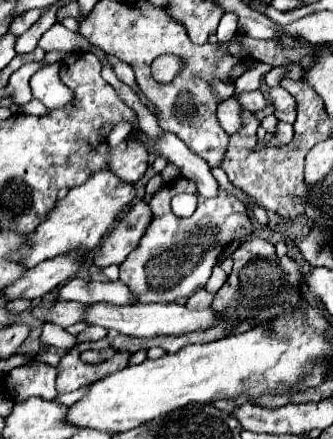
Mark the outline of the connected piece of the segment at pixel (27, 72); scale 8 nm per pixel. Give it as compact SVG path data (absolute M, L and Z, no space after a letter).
M25 63L21 69L17 69L17 73L11 75L9 83L7 83L7 95L23 105L23 103L29 103L33 97L31 97L31 89L29 89L29 77L35 75L41 67L47 67L45 63Z

